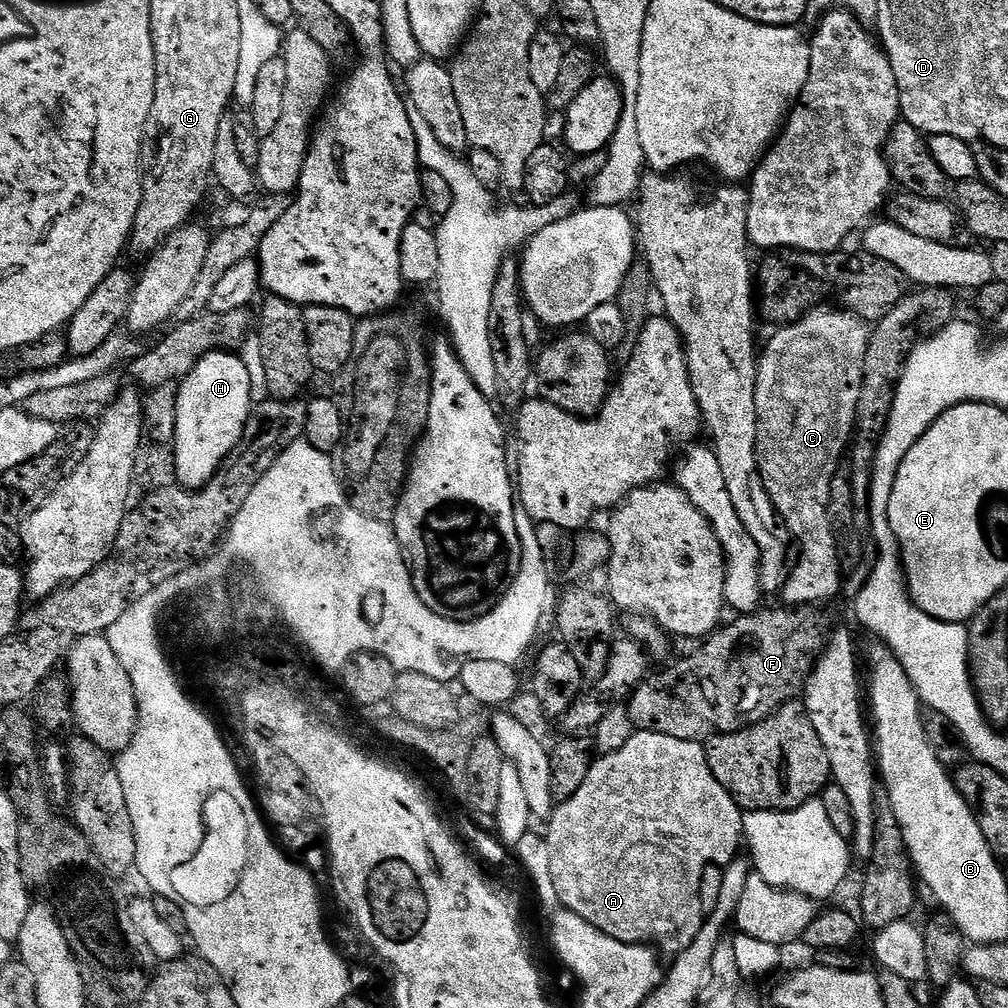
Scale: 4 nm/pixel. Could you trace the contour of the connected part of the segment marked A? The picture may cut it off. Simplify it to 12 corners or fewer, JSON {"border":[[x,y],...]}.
{"border":[[633,731],[546,824],[560,903],[686,950],[744,812],[695,740]]}

